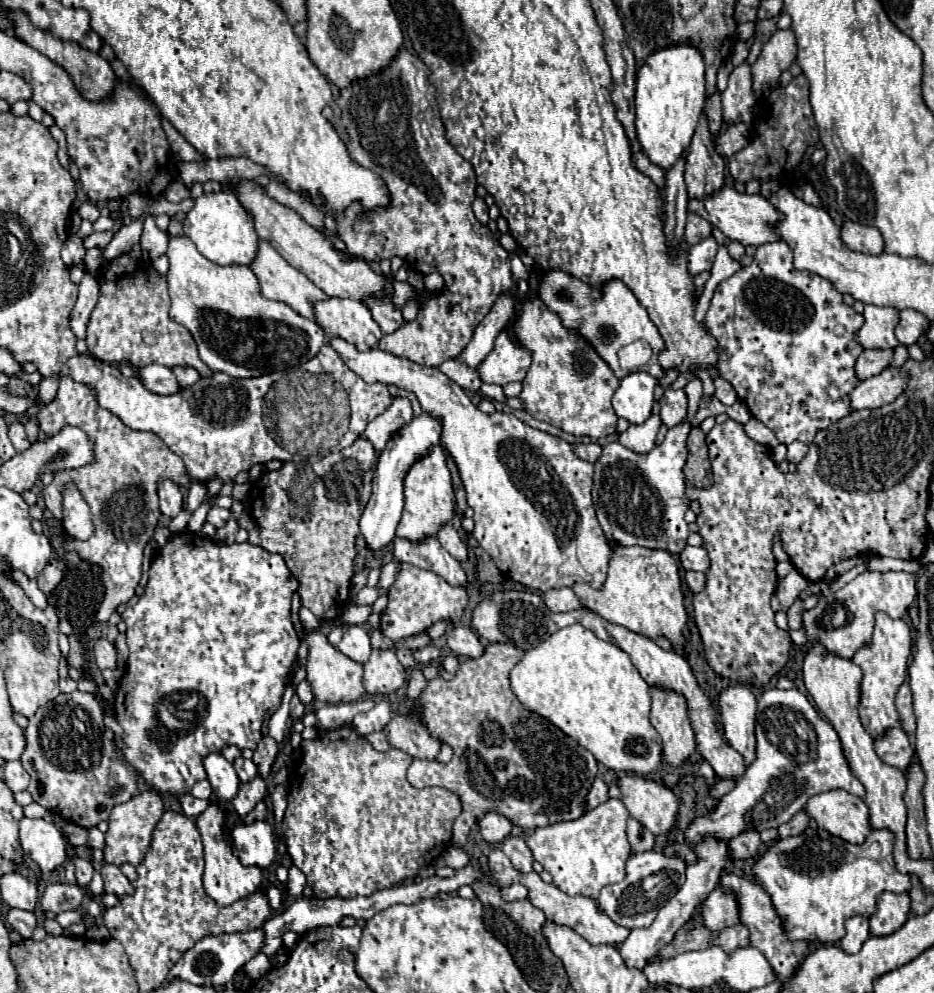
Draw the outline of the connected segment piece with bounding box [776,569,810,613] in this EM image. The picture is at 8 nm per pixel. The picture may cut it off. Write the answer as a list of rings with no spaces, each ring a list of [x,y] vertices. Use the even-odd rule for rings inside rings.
[[[792,569],[784,579],[778,581],[778,589],[776,589],[776,597],[782,605],[782,611],[786,613],[788,607],[796,601],[796,597],[800,595],[800,591],[804,591],[808,587],[808,579],[804,575],[800,575],[796,569]]]

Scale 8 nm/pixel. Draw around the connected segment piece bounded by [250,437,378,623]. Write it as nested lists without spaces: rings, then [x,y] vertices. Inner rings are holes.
[[[356,439],[348,449],[340,453],[332,453],[322,461],[310,463],[284,463],[278,471],[266,471],[252,487],[250,509],[256,525],[260,529],[260,547],[270,553],[284,555],[288,569],[298,579],[298,593],[302,605],[308,607],[320,623],[330,623],[340,617],[344,607],[350,601],[350,579],[356,563],[356,547],[354,541],[360,535],[358,521],[362,517],[364,505],[370,499],[372,475],[376,469],[378,455],[368,439]]]

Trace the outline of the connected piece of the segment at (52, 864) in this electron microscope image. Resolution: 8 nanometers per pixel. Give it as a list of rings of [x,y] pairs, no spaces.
[[[20,819],[22,851],[44,871],[50,873],[66,863],[64,837],[48,819]]]

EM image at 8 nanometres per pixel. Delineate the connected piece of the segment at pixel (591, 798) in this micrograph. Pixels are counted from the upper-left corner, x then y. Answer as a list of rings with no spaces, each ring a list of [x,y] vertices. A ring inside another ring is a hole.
[[[596,779],[592,783],[592,789],[588,791],[588,809],[596,809],[600,803],[604,803],[608,799],[608,785],[602,779]]]

